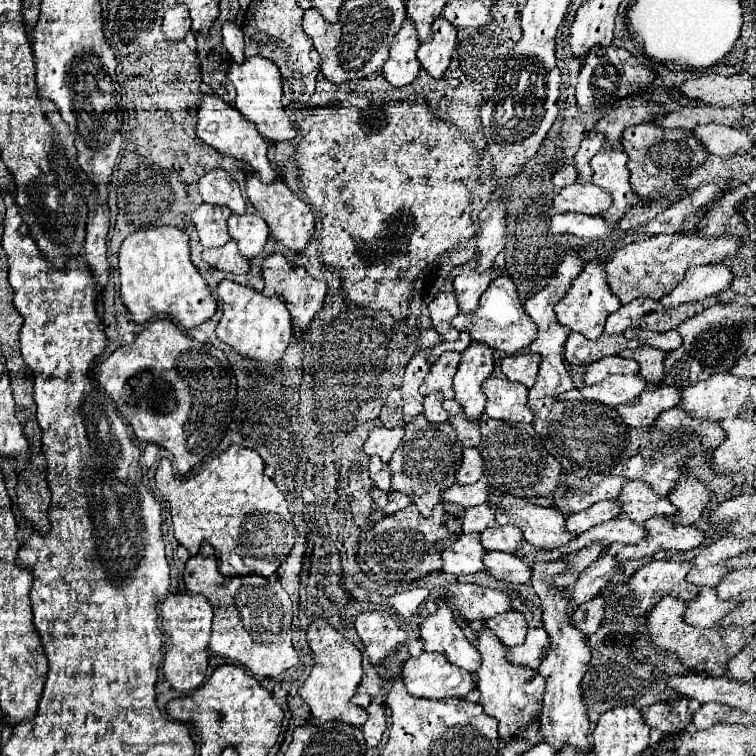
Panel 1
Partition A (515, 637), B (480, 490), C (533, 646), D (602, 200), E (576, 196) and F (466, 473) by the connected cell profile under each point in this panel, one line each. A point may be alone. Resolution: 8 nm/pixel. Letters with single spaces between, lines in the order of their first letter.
A
B
C
D E
F

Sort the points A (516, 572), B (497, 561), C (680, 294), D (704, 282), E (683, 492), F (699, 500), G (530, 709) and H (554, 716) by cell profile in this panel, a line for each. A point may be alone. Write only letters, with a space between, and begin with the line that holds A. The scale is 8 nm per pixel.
A B
C D
E F
G
H

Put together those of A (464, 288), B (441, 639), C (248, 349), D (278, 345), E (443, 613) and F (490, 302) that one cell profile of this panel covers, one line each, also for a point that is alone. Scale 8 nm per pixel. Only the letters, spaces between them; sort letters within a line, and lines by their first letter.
A
B E
C D
F

